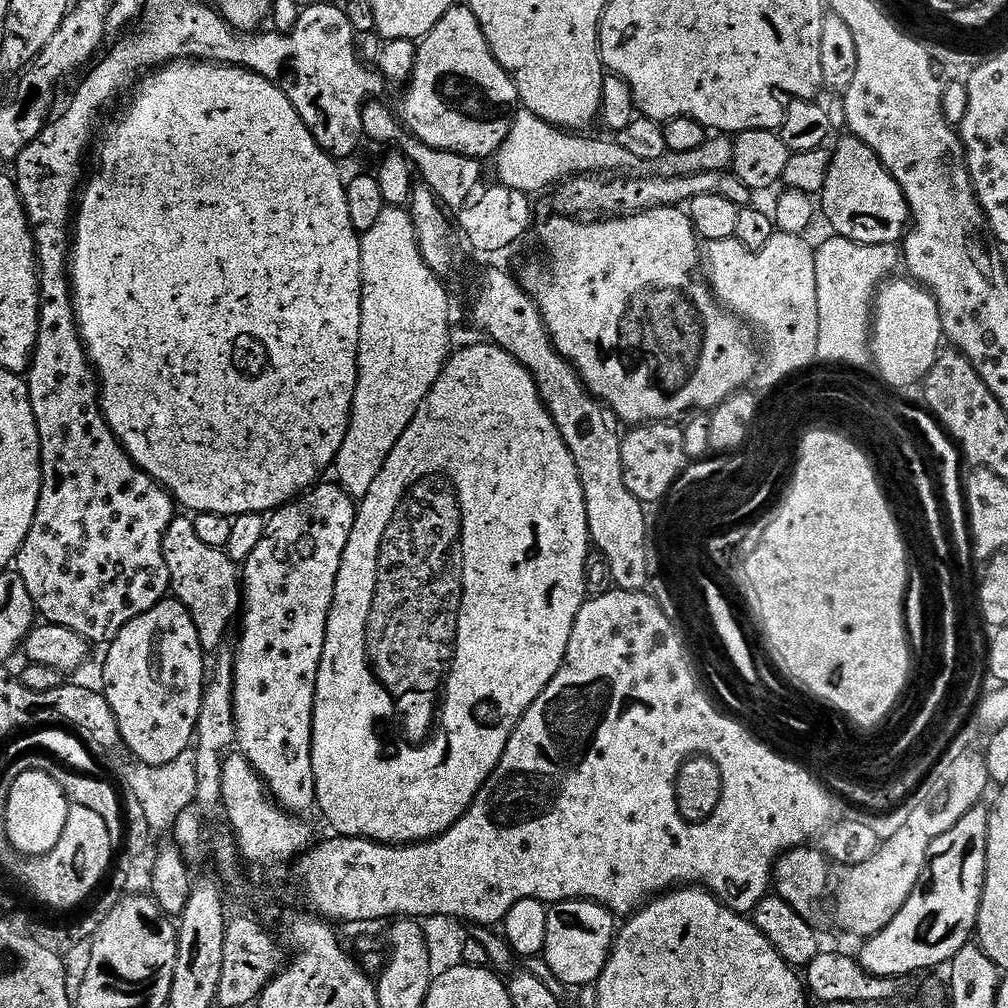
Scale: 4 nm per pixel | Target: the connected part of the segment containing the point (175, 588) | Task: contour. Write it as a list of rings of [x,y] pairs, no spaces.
[[[177,515],[170,522],[162,538],[162,554],[166,558],[166,570],[172,579],[171,595],[182,606],[186,606],[190,618],[194,618],[198,642],[204,647],[205,653],[212,654],[217,651],[216,643],[227,630],[228,623],[232,619],[235,621],[241,611],[242,580],[238,575],[237,561],[231,560],[225,549],[206,546],[206,542],[198,538],[192,520],[187,515],[184,516]]]

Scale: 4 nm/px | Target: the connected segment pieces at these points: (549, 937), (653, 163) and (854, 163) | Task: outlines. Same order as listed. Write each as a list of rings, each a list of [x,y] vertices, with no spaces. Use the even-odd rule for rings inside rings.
[[[563,900],[551,905],[546,918],[546,946],[542,960],[564,984],[592,986],[599,980],[618,931],[617,917],[593,900]]]
[[[521,107],[512,117],[510,134],[506,142],[496,151],[495,178],[501,185],[527,194],[544,192],[548,187],[559,185],[574,176],[611,174],[616,178],[639,178],[641,176],[693,176],[706,174],[710,170],[727,172],[734,158],[733,137],[728,134],[712,134],[694,150],[666,153],[657,160],[643,160],[629,154],[614,138],[599,140],[592,134],[577,134],[572,130],[556,128],[547,124],[538,114]]]
[[[851,134],[840,137],[842,138],[837,142],[836,148],[831,149],[832,161],[830,170],[826,174],[826,186],[820,191],[818,197],[818,204],[822,206],[819,204],[824,218],[829,220],[835,235],[847,240],[853,240],[859,244],[899,245],[910,227],[910,213],[898,182],[888,173],[886,166],[882,166],[878,154],[874,154],[874,150],[866,146],[866,142]]]

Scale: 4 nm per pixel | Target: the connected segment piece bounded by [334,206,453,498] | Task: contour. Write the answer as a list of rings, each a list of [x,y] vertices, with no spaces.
[[[385,206],[378,222],[374,222],[374,226],[370,226],[370,230],[361,235],[360,249],[362,326],[360,353],[356,359],[356,393],[348,433],[338,450],[334,465],[337,476],[335,479],[353,498],[363,498],[370,486],[374,486],[374,478],[378,478],[390,450],[394,450],[398,438],[402,438],[406,426],[410,426],[418,406],[424,401],[426,394],[430,394],[434,382],[438,382],[453,347],[452,324],[448,321],[452,312],[448,309],[445,281],[432,273],[420,253],[411,211],[403,207]]]

